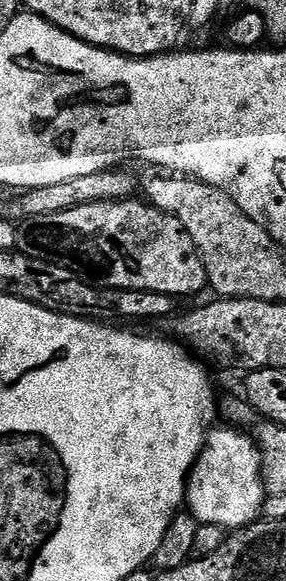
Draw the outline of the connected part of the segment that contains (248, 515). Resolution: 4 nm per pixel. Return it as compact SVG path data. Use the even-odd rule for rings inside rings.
M239 428L227 430L212 429L207 436L207 442L195 466L187 478L186 509L204 526L221 526L228 532L234 532L260 521L265 501L263 488L263 457L259 454L259 446L250 433Z

